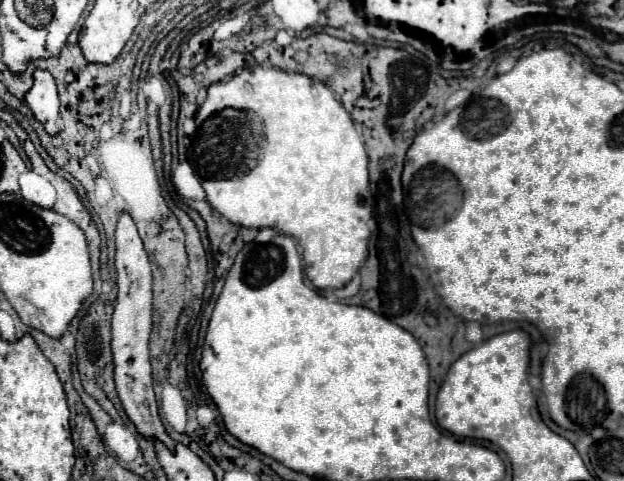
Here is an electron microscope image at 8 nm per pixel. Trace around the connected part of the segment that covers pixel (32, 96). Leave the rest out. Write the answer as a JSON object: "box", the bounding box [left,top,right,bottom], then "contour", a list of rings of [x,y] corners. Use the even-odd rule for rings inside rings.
{"box":[25,70,59,136],"contour":[[[35,70],[35,84],[25,94],[25,104],[31,108],[35,118],[45,126],[49,136],[59,132],[57,118],[59,118],[59,94],[55,78],[47,70]]]}

